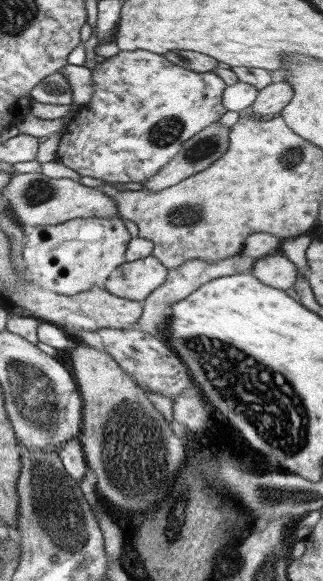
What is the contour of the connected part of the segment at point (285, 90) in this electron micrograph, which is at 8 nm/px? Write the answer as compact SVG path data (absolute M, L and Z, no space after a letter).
M280 78L258 90L258 96L252 102L251 111L256 116L280 113L292 97L292 88Z

